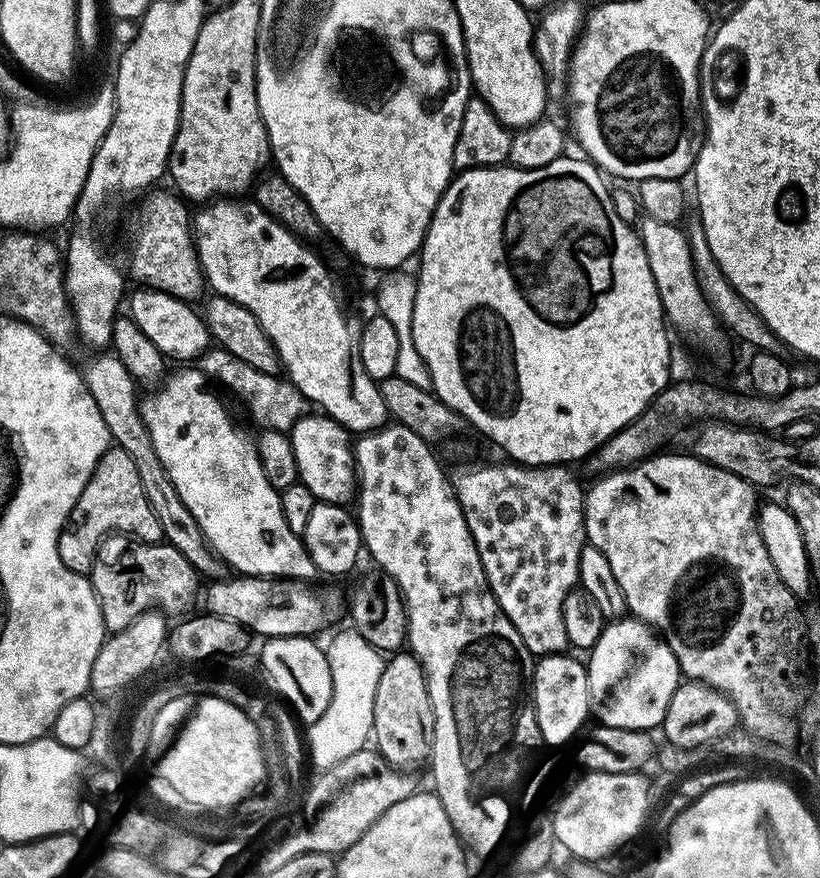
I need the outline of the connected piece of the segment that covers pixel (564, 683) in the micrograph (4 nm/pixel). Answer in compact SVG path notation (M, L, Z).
M554 656L539 661L540 669L534 672L534 703L540 715L540 725L545 745L549 749L571 748L577 745L582 734L593 727L592 699L588 693L588 673L585 665L568 656Z

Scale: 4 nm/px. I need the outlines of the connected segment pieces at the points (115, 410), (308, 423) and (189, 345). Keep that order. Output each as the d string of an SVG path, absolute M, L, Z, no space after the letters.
M92 354L84 368L82 364L82 375L94 402L98 402L98 410L102 410L102 422L106 422L111 443L126 450L126 454L130 454L134 461L134 467L138 469L142 494L146 494L146 502L150 502L150 510L154 510L154 518L158 518L158 526L162 526L164 540L174 546L174 550L178 550L178 554L182 554L182 558L186 558L186 562L190 562L190 566L194 566L201 577L223 577L226 572L224 561L205 540L198 522L194 522L194 514L186 510L186 502L178 498L174 482L170 482L162 462L158 462L158 454L154 454L154 442L150 442L150 430L146 430L146 422L140 413L140 400L136 396L138 385L126 366L122 366L115 354Z
M306 414L292 429L290 435L294 446L294 458L298 461L298 480L326 504L347 505L358 491L354 444L348 429L323 414Z
M147 286L137 287L137 292L127 297L126 312L132 320L158 346L158 350L166 358L172 356L180 362L192 362L204 355L213 343L212 335L209 334L207 326L204 325L204 317L199 311L196 312L187 300L179 300L176 296L166 294L157 288Z

